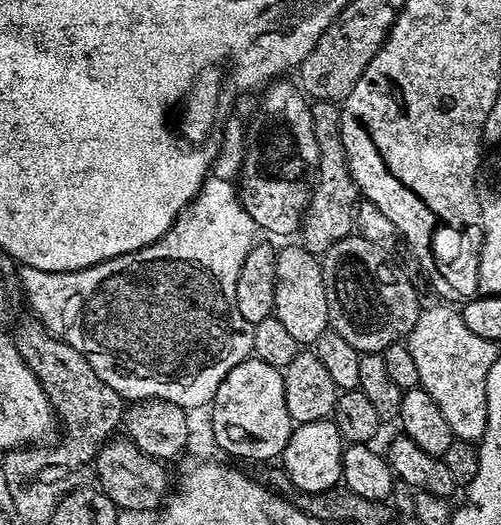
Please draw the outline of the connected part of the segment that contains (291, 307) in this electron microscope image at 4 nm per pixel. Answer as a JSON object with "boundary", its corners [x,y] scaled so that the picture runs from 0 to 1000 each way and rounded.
{"boundary":[[[605,469],[591,472],[559,472],[551,482],[551,543],[547,545],[547,600],[571,630],[591,646],[593,657],[623,659],[645,632],[657,630],[655,577],[651,575],[651,545],[647,524],[639,512],[641,497],[621,480],[613,480]]]}

